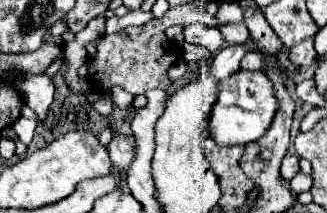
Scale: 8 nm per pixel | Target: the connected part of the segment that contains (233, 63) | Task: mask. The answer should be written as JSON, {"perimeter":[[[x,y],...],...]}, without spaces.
{"perimeter":[[[234,44],[234,46],[224,46],[214,58],[212,58],[212,74],[222,78],[228,78],[232,72],[240,70],[240,60],[248,52],[246,44]]]}

